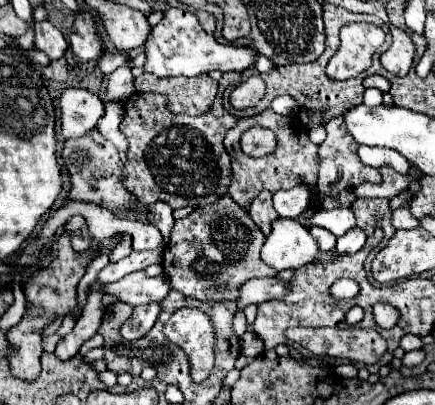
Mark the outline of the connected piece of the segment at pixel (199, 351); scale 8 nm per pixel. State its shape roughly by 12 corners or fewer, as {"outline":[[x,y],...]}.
{"outline":[[198,308],[176,310],[164,334],[182,346],[192,378],[214,368],[216,334]]}

